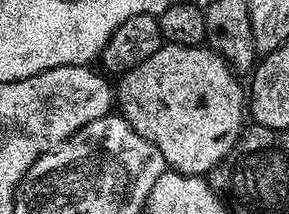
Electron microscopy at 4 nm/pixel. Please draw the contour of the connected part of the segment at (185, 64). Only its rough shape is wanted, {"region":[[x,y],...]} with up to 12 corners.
{"region":[[206,44],[122,75],[117,110],[174,173],[207,176],[249,98]]}

